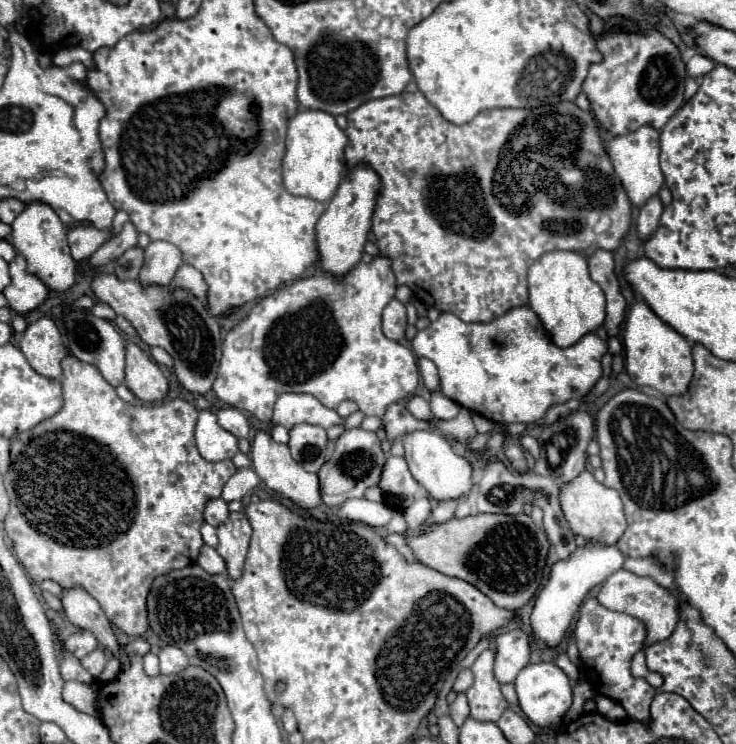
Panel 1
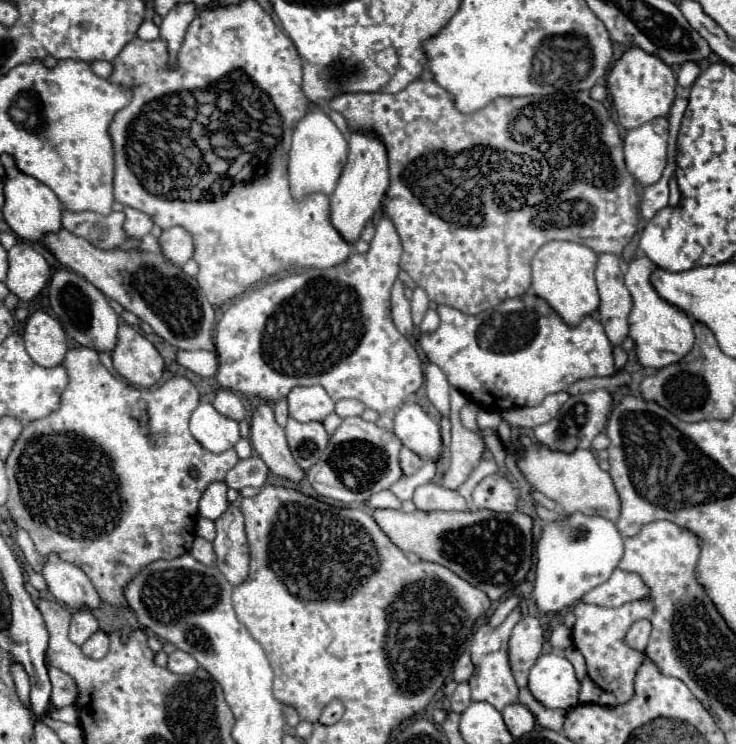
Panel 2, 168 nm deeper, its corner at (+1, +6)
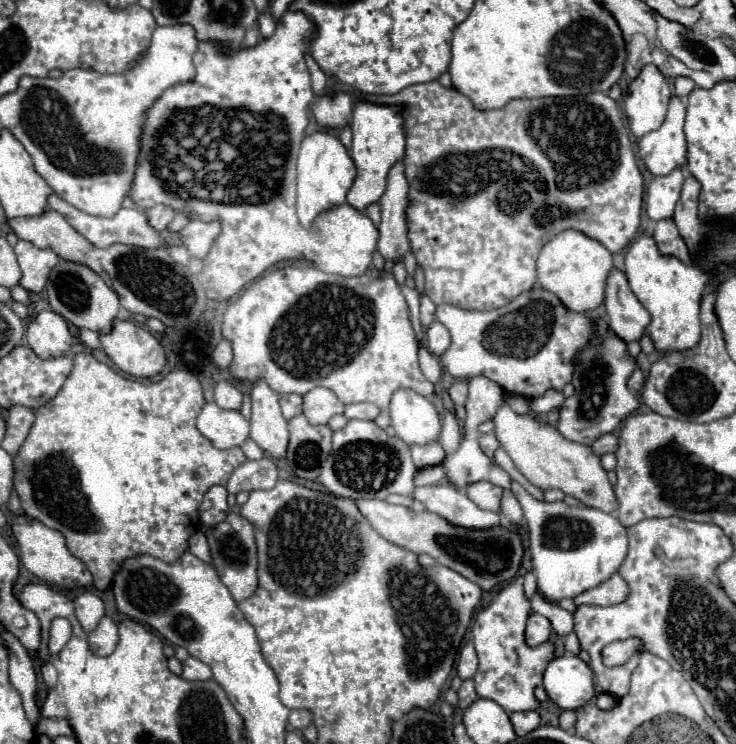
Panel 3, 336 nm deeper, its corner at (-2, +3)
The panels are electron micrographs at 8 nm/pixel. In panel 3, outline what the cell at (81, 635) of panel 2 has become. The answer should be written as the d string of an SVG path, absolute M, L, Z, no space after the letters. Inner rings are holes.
M86 590L76 596L74 606L76 606L76 618L78 618L80 626L84 628L84 632L92 632L92 628L96 628L96 624L104 616L102 600L94 592Z

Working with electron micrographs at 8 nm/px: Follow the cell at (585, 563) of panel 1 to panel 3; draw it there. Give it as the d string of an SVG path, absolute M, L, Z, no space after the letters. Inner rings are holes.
M512 482L512 494L520 502L528 522L532 566L538 578L538 592L546 600L558 602L562 598L576 598L580 592L602 584L608 576L618 572L628 554L628 538L626 528L616 516L586 506L570 508L564 502L540 502L518 482Z

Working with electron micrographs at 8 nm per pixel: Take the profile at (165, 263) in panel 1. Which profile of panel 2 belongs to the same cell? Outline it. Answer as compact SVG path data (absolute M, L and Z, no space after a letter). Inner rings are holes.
M183 227L165 229L159 237L159 243L163 247L165 257L169 257L169 261L173 261L175 265L187 263L193 257L193 251L195 251L193 235Z

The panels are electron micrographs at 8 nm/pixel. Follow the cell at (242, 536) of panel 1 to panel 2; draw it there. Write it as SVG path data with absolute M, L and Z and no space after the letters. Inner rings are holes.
M229 505L215 521L215 529L217 537L213 549L217 555L217 569L231 585L241 585L249 573L249 545L239 507Z

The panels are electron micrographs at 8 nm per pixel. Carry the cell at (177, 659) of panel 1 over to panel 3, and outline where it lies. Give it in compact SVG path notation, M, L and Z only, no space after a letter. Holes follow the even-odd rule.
M192 656L182 662L182 668L184 668L182 678L186 678L186 680L208 680L208 678L212 678L212 670L204 662L200 662Z

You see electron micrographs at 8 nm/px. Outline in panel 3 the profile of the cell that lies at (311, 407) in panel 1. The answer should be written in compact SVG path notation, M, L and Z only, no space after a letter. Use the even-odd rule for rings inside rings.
M314 388L312 392L304 394L302 400L302 414L308 418L310 424L328 424L332 416L342 414L348 404L342 404L336 394L328 388Z

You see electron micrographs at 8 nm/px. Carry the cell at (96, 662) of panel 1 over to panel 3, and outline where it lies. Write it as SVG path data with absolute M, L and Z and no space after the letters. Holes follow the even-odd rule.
M104 616L96 626L96 630L88 634L88 644L96 656L110 656L118 644L116 624L108 616Z

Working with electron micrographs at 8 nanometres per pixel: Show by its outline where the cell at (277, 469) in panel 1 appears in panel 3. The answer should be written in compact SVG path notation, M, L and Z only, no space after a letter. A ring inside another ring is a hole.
M264 380L252 388L252 418L250 438L276 460L284 460L288 448L288 426L280 412L280 396L272 392Z

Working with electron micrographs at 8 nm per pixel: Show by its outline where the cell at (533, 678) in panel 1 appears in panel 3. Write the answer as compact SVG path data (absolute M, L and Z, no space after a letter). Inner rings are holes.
M558 656L544 672L544 690L562 710L578 710L596 696L592 670L580 656Z

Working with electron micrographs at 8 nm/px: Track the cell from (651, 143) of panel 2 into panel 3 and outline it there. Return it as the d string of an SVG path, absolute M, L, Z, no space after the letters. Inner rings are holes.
M672 96L664 124L640 138L638 154L654 176L670 174L674 168L686 164L686 140L682 130L684 116L684 104L676 96Z

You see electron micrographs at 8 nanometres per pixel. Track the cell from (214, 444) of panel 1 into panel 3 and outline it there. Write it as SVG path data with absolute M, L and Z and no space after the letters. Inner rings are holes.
M252 392L251 394L244 395L242 406L244 406L246 396L248 396L248 400L250 400L250 416L248 416L248 420L244 420L244 418L242 418L242 414L240 414L238 410L222 410L222 408L218 408L218 406L216 406L216 402L208 402L208 404L202 408L202 412L200 412L200 414L198 414L198 418L196 418L196 428L198 428L198 432L200 432L204 438L208 438L208 440L212 442L212 446L216 446L216 448L220 448L220 450L226 450L226 448L242 446L242 444L244 444L244 440L252 440L252 438L250 438Z

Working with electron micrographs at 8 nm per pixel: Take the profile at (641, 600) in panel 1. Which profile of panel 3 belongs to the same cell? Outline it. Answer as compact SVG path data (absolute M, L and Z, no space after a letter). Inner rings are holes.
M614 574L610 580L602 582L596 588L590 588L574 598L576 606L590 604L590 606L612 606L620 604L628 598L628 584L620 574Z

